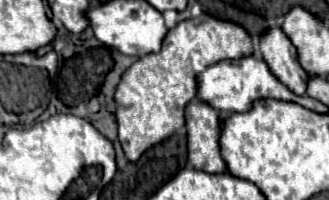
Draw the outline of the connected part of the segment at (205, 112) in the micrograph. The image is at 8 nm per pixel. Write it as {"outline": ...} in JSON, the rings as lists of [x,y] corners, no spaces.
{"outline":[[[192,99],[186,107],[188,125],[188,159],[196,169],[206,173],[226,173],[228,165],[220,155],[220,127],[224,117],[220,111],[204,103],[202,99]]]}

